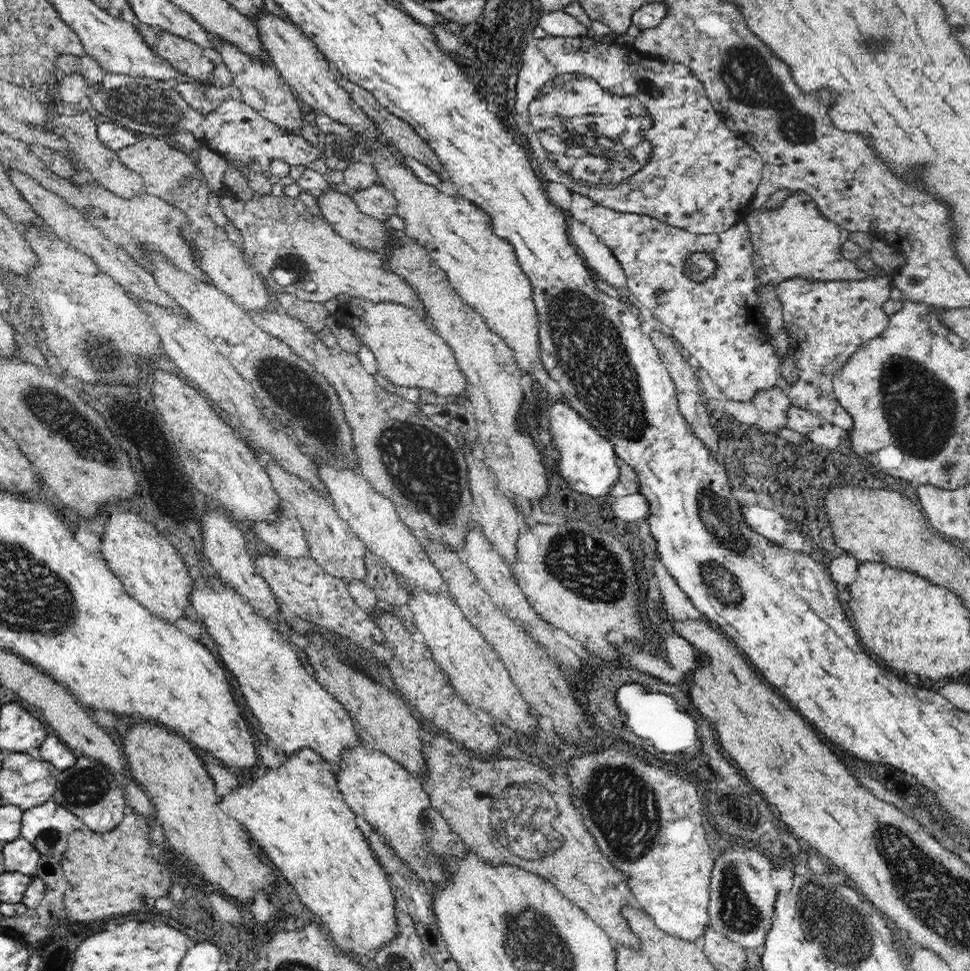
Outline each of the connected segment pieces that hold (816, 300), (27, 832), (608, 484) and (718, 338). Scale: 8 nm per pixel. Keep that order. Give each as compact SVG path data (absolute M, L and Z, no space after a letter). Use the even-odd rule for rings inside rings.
M792 278L780 284L775 291L779 298L785 330L789 337L789 355L796 366L800 379L788 388L793 406L817 413L823 420L831 422L846 430L854 430L856 421L854 415L840 404L834 392L834 376L842 370L848 360L860 352L864 344L882 336L890 328L891 316L884 312L884 304L892 298L892 280L888 278L870 278L863 282L848 281L808 281L802 278Z
M53 798L23 811L21 836L28 839L41 853L54 855L57 858L60 858L66 848L67 836L78 828L84 828L82 821Z
M554 402L548 408L548 419L542 426L548 425L548 432L554 446L560 452L560 476L577 492L589 498L610 496L621 480L620 458L616 456L614 443L588 424L574 409L566 403Z
M579 194L572 196L567 210L571 212L573 220L587 226L590 232L618 257L628 275L628 285L633 296L649 308L662 323L671 327L671 336L675 338L683 353L695 367L707 370L716 387L720 388L726 398L736 402L750 402L760 392L775 386L781 374L780 360L768 344L767 333L756 326L762 317L754 316L754 309L758 305L757 286L751 265L749 233L743 222L720 234L692 234L648 215L610 210ZM694 251L710 251L716 255L720 262L720 272L716 278L704 284L696 284L684 276L684 260Z

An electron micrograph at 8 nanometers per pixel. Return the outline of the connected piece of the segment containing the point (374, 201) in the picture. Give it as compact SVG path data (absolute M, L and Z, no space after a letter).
M380 183L356 191L351 197L362 212L387 223L396 212L395 196Z

